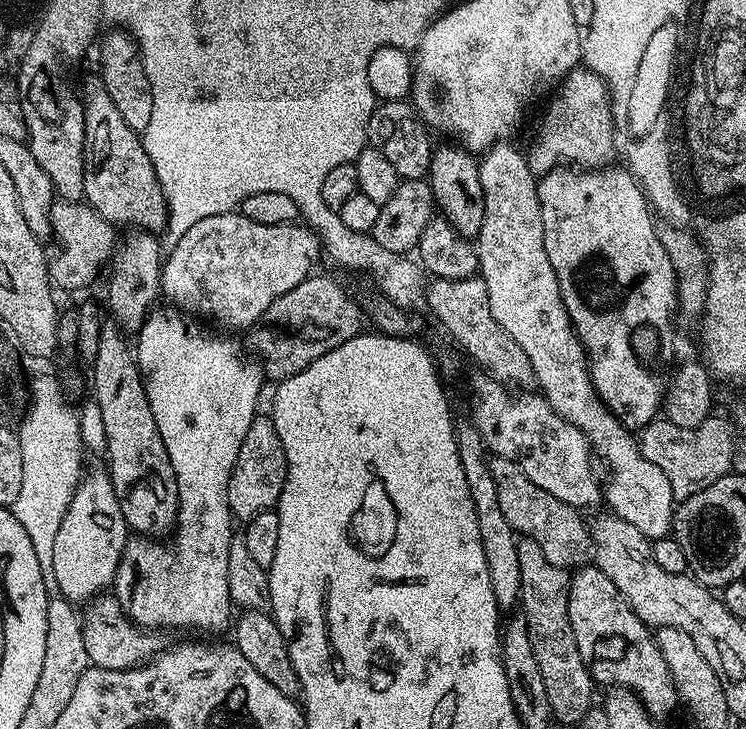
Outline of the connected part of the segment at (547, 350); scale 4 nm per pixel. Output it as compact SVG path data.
M512 142L493 144L480 160L480 177L484 191L484 205L486 218L484 228L478 237L479 269L478 275L486 282L486 294L490 298L490 314L522 346L526 358L532 367L532 378L535 387L542 393L545 402L559 414L566 422L573 424L588 440L595 459L604 463L608 471L608 480L603 485L602 492L613 513L621 516L634 530L638 530L651 542L669 535L672 530L672 513L674 511L674 497L670 478L650 462L640 449L639 439L633 429L621 424L620 417L613 412L596 393L592 381L592 368L588 364L588 356L584 353L584 344L572 325L572 316L564 305L564 292L560 289L560 280L556 277L557 265L546 250L544 241L544 226L542 224L542 210L538 202L537 177L532 175L528 165L528 157L523 151L512 145Z

